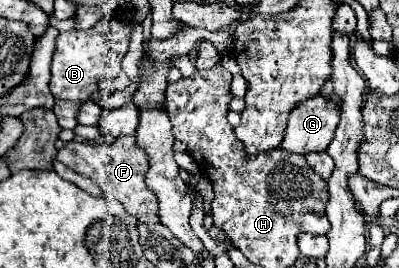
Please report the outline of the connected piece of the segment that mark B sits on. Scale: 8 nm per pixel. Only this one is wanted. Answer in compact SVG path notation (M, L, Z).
M113 16L103 18L101 22L97 22L97 26L89 30L61 32L55 40L55 54L49 80L49 90L53 98L85 102L87 98L91 98L93 92L99 90L97 86L101 80L117 76L121 70L121 58L127 54L129 48L129 36L133 26L133 22L127 22L121 16Z

